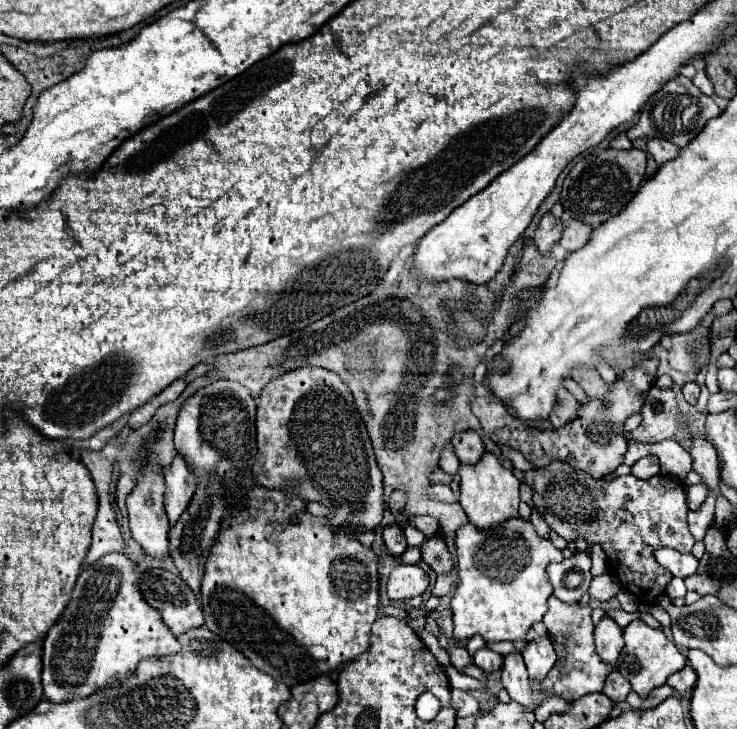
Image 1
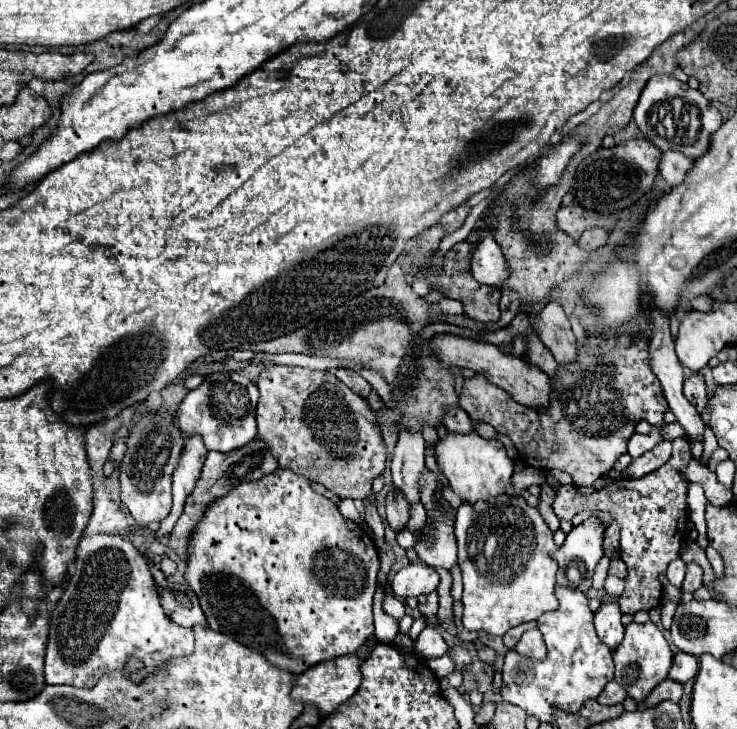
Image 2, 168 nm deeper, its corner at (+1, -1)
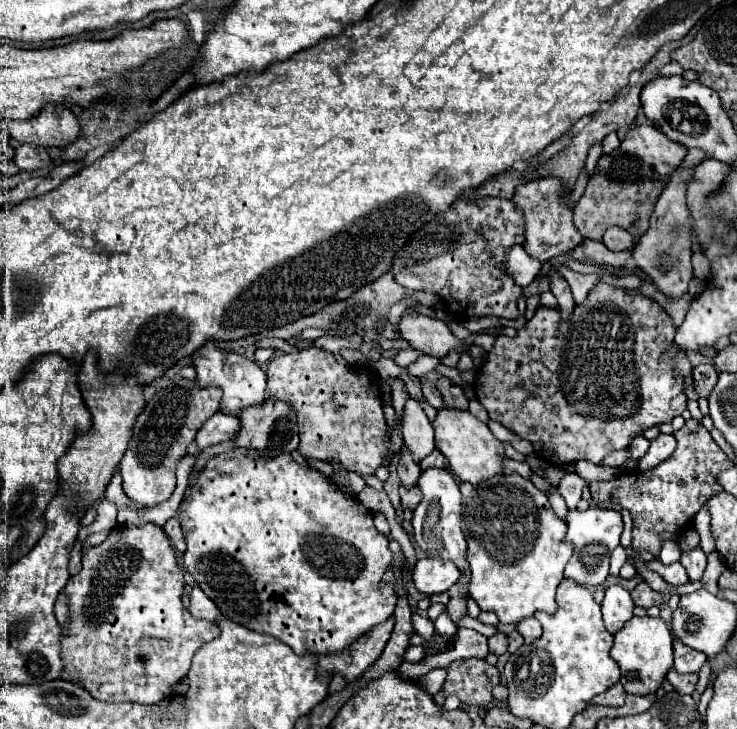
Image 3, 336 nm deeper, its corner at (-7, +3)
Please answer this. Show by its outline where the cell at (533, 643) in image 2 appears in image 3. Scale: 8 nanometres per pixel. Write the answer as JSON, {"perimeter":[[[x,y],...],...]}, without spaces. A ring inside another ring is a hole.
{"perimeter":[[[525,618],[525,620],[521,620],[519,624],[517,624],[517,630],[519,630],[519,634],[523,636],[523,640],[525,640],[525,644],[533,644],[539,636],[541,636],[541,624],[535,620],[535,618]]]}

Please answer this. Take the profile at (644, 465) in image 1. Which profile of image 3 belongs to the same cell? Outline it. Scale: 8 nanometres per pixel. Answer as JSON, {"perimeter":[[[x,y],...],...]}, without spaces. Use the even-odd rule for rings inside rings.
{"perimeter":[[[659,434],[653,442],[651,442],[651,448],[649,452],[641,458],[639,462],[639,470],[651,470],[653,466],[657,466],[659,462],[667,460],[671,454],[675,452],[675,436],[673,434]]]}

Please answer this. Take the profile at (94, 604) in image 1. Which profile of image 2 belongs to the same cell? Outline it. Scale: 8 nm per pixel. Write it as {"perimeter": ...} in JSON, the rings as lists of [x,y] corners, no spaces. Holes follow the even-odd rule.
{"perimeter":[[[83,536],[77,548],[75,572],[67,580],[67,588],[49,616],[49,644],[45,656],[45,684],[69,684],[77,688],[91,688],[97,680],[113,670],[125,670],[129,658],[137,656],[145,668],[129,672],[129,678],[143,680],[153,668],[173,656],[193,652],[193,630],[173,624],[159,604],[157,586],[147,568],[147,558],[121,536]]]}

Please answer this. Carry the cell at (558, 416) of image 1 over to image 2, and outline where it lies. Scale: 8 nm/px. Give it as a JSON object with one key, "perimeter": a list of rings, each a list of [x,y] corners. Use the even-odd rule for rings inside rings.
{"perimeter":[[[437,334],[433,338],[433,350],[435,356],[441,358],[449,366],[459,366],[459,368],[471,368],[477,374],[483,374],[491,384],[503,388],[515,402],[533,408],[533,410],[547,410],[551,404],[551,378],[541,372],[535,364],[525,362],[519,356],[507,354],[501,348],[487,344],[487,342],[475,342],[451,334]]]}

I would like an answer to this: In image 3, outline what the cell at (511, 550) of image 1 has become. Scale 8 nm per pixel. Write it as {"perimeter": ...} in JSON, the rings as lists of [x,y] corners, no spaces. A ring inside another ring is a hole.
{"perimeter":[[[499,474],[479,484],[461,482],[459,490],[463,494],[461,528],[467,540],[467,562],[471,568],[469,596],[481,610],[495,612],[503,624],[517,624],[523,618],[531,618],[537,610],[555,612],[555,590],[563,580],[563,570],[573,554],[573,546],[565,542],[567,524],[553,512],[547,496],[537,490],[531,480],[521,478],[519,474]]]}

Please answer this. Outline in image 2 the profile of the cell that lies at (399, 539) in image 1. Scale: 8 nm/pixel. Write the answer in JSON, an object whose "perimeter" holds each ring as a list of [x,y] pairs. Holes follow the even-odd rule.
{"perimeter":[[[399,492],[387,496],[387,522],[393,532],[399,532],[409,522],[409,504]]]}

